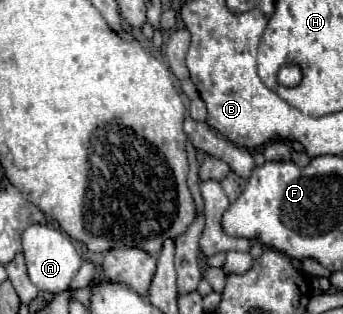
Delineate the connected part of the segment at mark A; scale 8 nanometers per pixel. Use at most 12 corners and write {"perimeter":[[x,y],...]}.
{"perimeter":[[32,224],[22,234],[28,276],[60,294],[82,264],[58,228]]}

